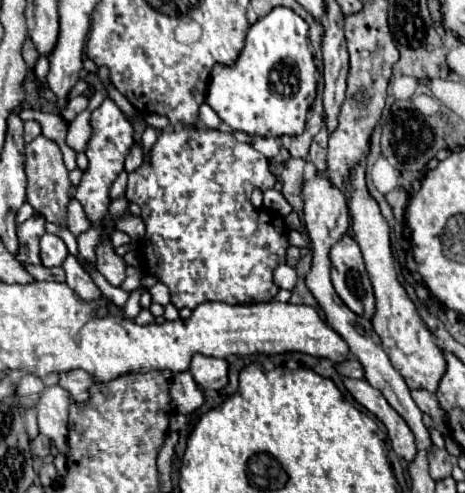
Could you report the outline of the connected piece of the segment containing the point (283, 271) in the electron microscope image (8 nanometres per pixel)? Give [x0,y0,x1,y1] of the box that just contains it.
[275,265,297,289]

